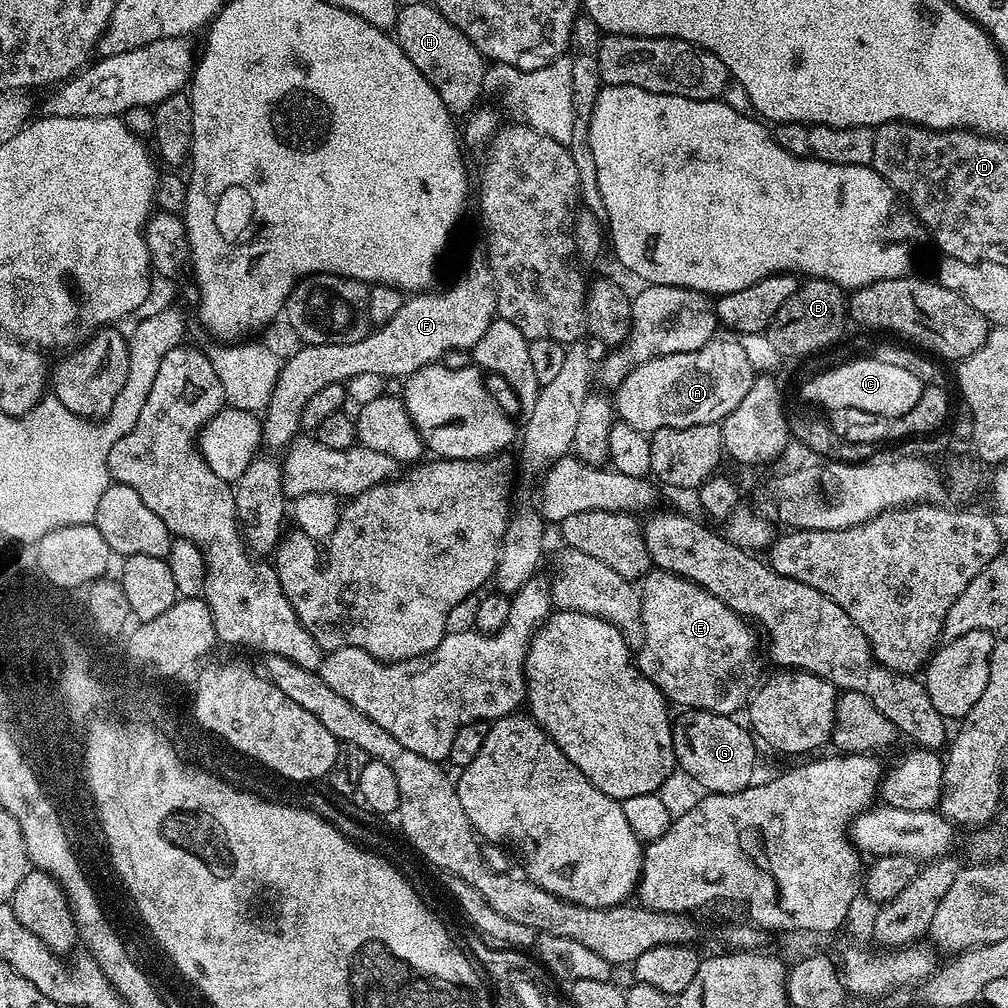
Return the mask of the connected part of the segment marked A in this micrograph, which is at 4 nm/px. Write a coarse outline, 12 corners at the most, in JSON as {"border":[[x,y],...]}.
{"border":[[736,338],[642,362],[615,389],[634,430],[720,424],[754,379]]}

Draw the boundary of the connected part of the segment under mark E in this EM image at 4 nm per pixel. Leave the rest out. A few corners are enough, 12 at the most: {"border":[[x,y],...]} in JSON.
{"border":[[653,570],[634,663],[681,709],[741,711],[761,679],[753,625]]}

